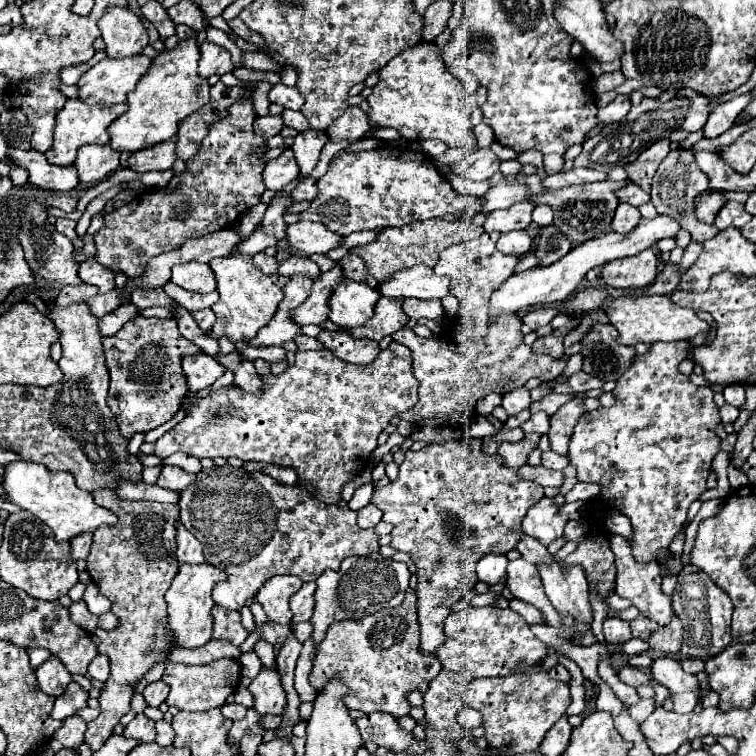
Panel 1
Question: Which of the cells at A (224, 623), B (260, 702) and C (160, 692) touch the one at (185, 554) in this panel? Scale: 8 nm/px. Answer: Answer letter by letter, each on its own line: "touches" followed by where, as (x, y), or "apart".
A: apart
B: apart
C: apart

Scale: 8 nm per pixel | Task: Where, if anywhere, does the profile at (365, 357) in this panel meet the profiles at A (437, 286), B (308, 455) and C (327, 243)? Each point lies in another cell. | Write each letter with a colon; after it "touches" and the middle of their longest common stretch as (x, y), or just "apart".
A: apart
B: touches (350, 362)
C: apart

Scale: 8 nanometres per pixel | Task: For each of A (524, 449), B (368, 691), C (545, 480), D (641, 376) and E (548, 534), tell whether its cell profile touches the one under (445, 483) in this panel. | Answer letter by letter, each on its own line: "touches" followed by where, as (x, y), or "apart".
A: touches (504, 463)
B: touches (419, 627)
C: touches (528, 480)
D: apart
E: touches (527, 511)

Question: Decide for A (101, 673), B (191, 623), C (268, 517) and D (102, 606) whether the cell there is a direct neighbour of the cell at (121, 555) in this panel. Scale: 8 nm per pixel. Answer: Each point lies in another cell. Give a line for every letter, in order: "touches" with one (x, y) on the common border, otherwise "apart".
A: touches (109, 665)
B: touches (165, 599)
C: touches (178, 512)
D: touches (103, 594)

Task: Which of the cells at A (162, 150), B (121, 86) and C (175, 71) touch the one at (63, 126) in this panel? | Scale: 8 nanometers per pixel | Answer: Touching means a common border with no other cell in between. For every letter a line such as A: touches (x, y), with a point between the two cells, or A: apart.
A: apart
B: touches (99, 104)
C: touches (114, 120)

